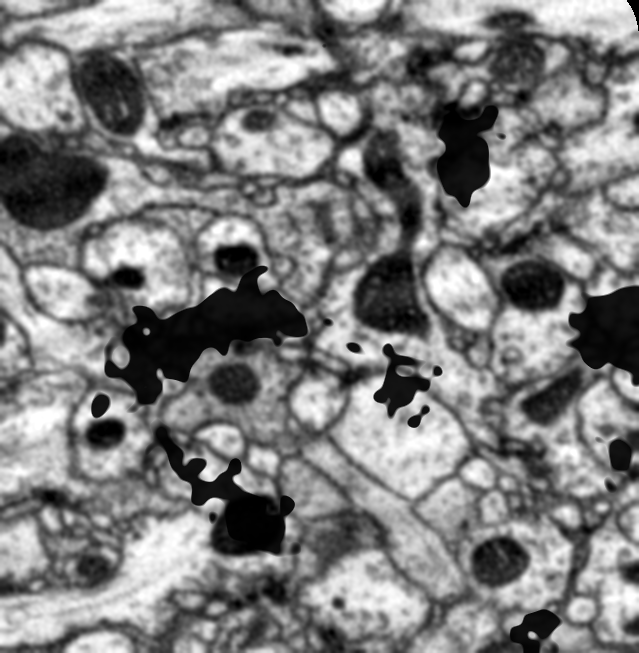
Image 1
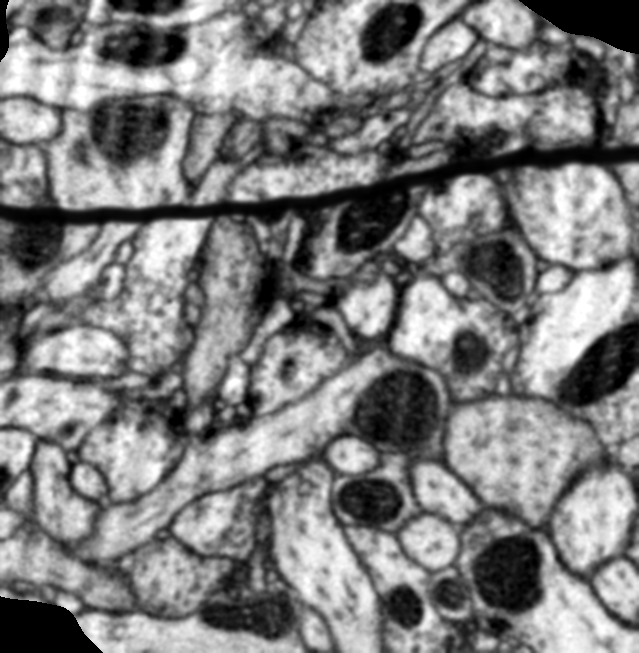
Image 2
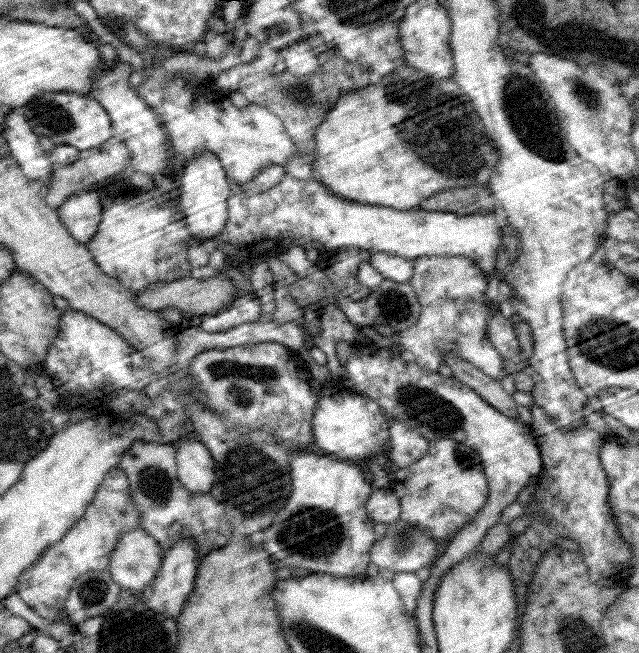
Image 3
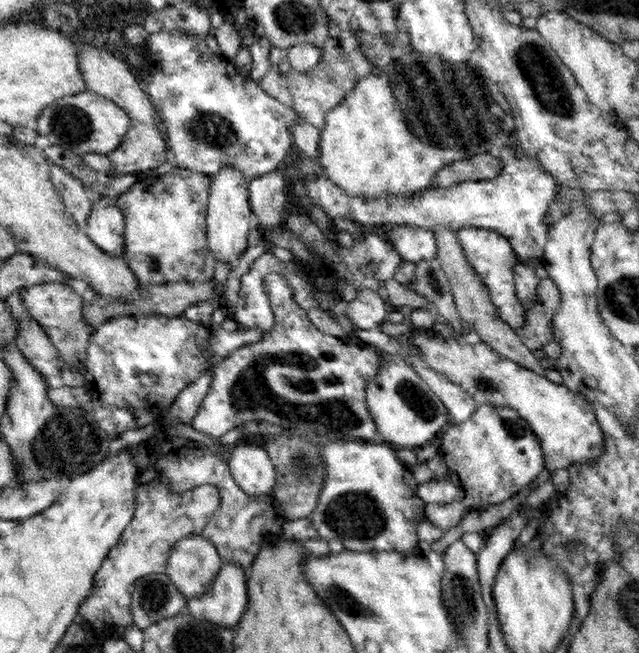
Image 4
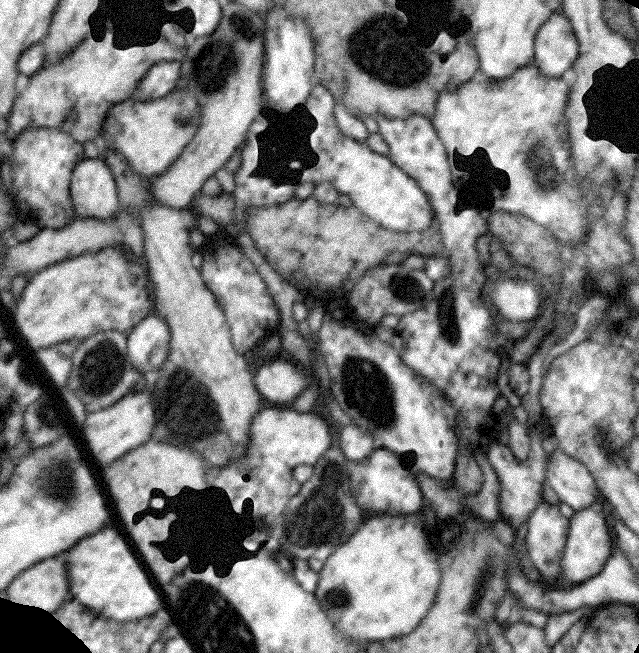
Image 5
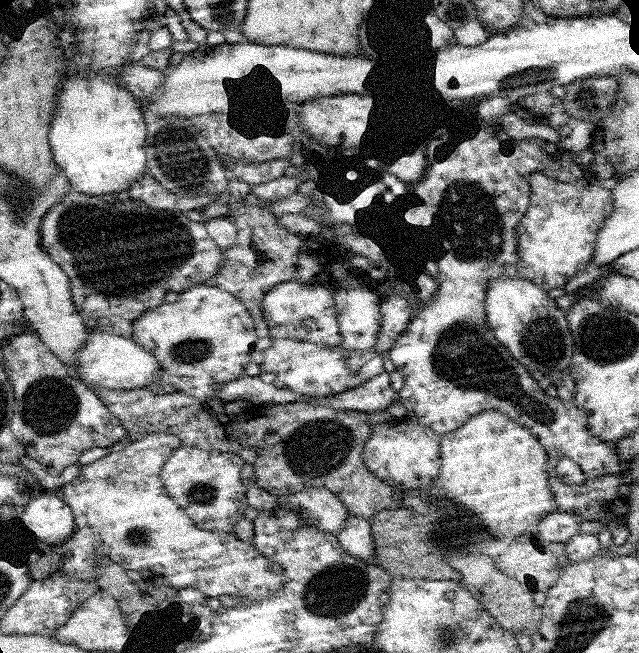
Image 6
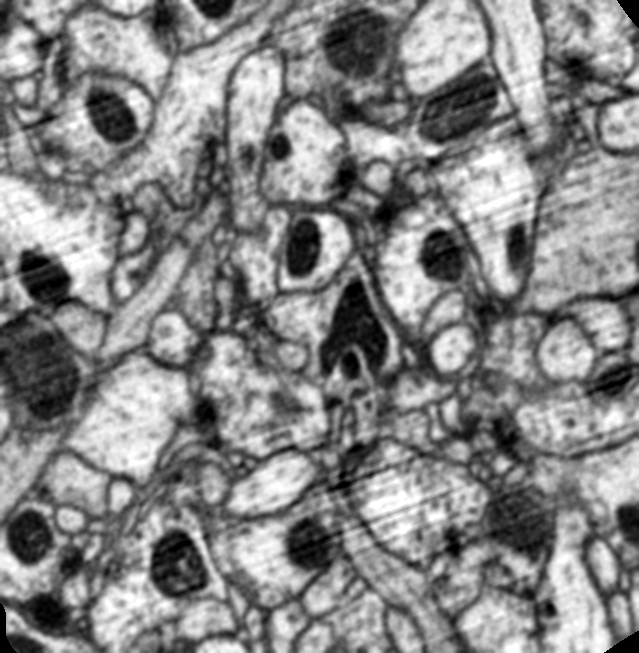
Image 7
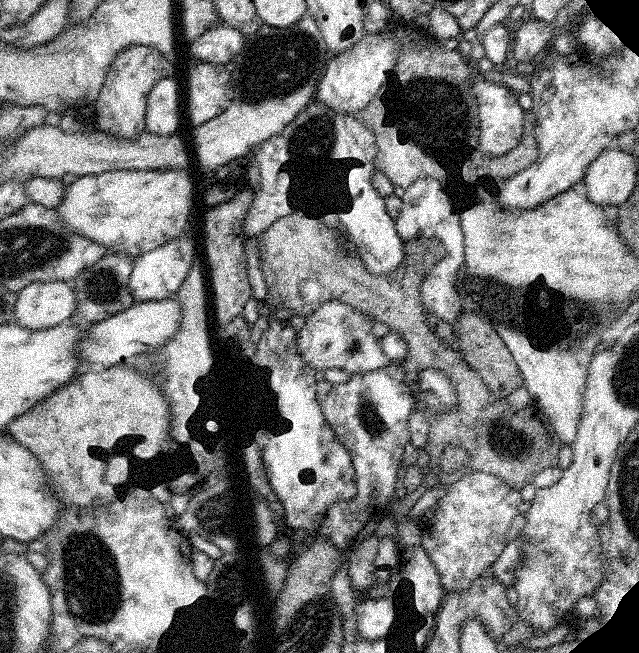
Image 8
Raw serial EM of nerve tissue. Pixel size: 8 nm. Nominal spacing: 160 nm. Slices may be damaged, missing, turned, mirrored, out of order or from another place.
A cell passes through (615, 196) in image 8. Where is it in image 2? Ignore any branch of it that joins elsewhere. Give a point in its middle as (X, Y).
(20, 119)

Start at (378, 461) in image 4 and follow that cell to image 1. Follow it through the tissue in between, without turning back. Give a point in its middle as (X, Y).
(261, 140)

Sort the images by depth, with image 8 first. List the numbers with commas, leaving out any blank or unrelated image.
8, 5, 2, 3, 4, 7, 1, 6

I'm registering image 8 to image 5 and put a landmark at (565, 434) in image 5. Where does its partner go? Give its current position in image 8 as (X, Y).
(436, 541)

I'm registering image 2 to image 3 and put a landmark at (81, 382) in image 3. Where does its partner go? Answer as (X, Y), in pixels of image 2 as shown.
(248, 541)

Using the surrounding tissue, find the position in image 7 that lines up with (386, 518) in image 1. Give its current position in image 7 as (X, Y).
(61, 418)

